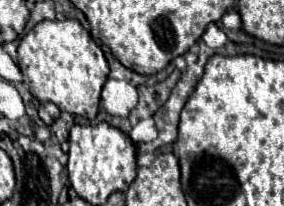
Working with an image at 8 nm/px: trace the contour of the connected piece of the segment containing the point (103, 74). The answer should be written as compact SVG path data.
M47 20L47 22L39 22L39 26L35 26L31 32L27 32L17 48L17 64L27 84L29 84L29 92L41 100L41 102L53 102L55 106L59 106L63 112L75 114L75 116L83 116L93 120L99 112L99 98L101 98L101 90L103 84L107 80L109 74L109 64L103 56L103 50L95 44L95 40L91 38L91 34L79 24L79 20Z

